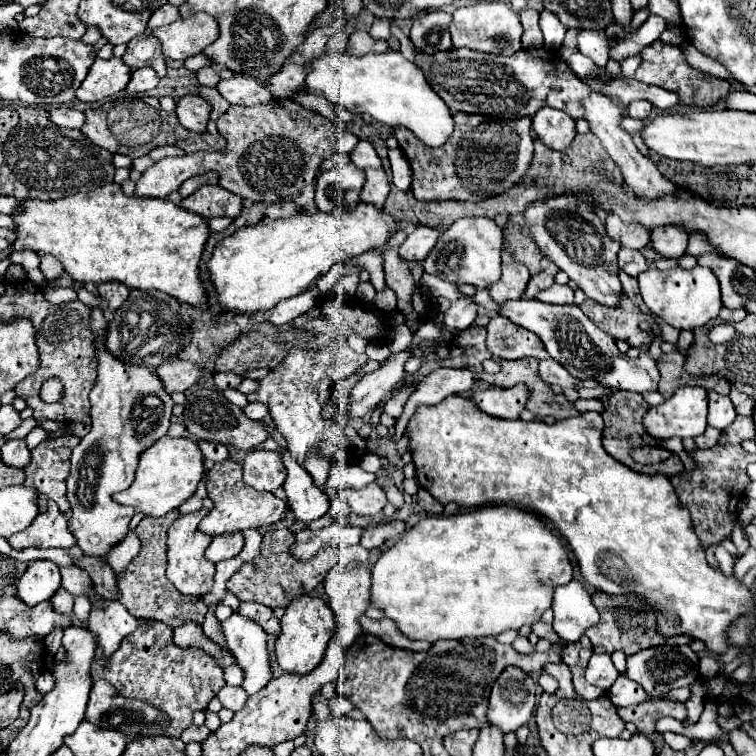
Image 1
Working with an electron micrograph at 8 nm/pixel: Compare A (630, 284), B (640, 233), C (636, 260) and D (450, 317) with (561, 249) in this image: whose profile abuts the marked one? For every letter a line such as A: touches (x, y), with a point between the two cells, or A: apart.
A: touches (620, 281)
B: touches (611, 236)
C: touches (616, 258)
D: apart

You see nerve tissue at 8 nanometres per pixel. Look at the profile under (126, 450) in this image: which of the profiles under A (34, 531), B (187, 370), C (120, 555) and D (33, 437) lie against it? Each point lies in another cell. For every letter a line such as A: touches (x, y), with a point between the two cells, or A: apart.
A: touches (70, 530)
B: touches (161, 381)
C: touches (116, 543)
D: apart

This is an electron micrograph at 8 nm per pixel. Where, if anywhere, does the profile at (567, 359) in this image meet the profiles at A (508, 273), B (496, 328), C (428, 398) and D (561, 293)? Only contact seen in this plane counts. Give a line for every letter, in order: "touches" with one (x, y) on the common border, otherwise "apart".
A: touches (513, 299)
B: touches (527, 330)
C: apart
D: touches (552, 303)

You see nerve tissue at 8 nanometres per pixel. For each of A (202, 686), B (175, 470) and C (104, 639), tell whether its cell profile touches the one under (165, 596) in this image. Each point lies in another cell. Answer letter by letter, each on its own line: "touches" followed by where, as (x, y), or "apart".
A: touches (157, 620)
B: touches (162, 514)
C: touches (127, 609)

